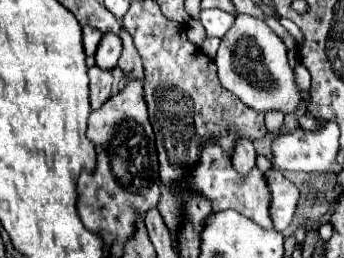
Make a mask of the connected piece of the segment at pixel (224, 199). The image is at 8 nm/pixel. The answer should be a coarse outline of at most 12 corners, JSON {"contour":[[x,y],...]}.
{"contour":[[210,142],[186,188],[272,228],[270,192],[254,168],[242,178]]}

